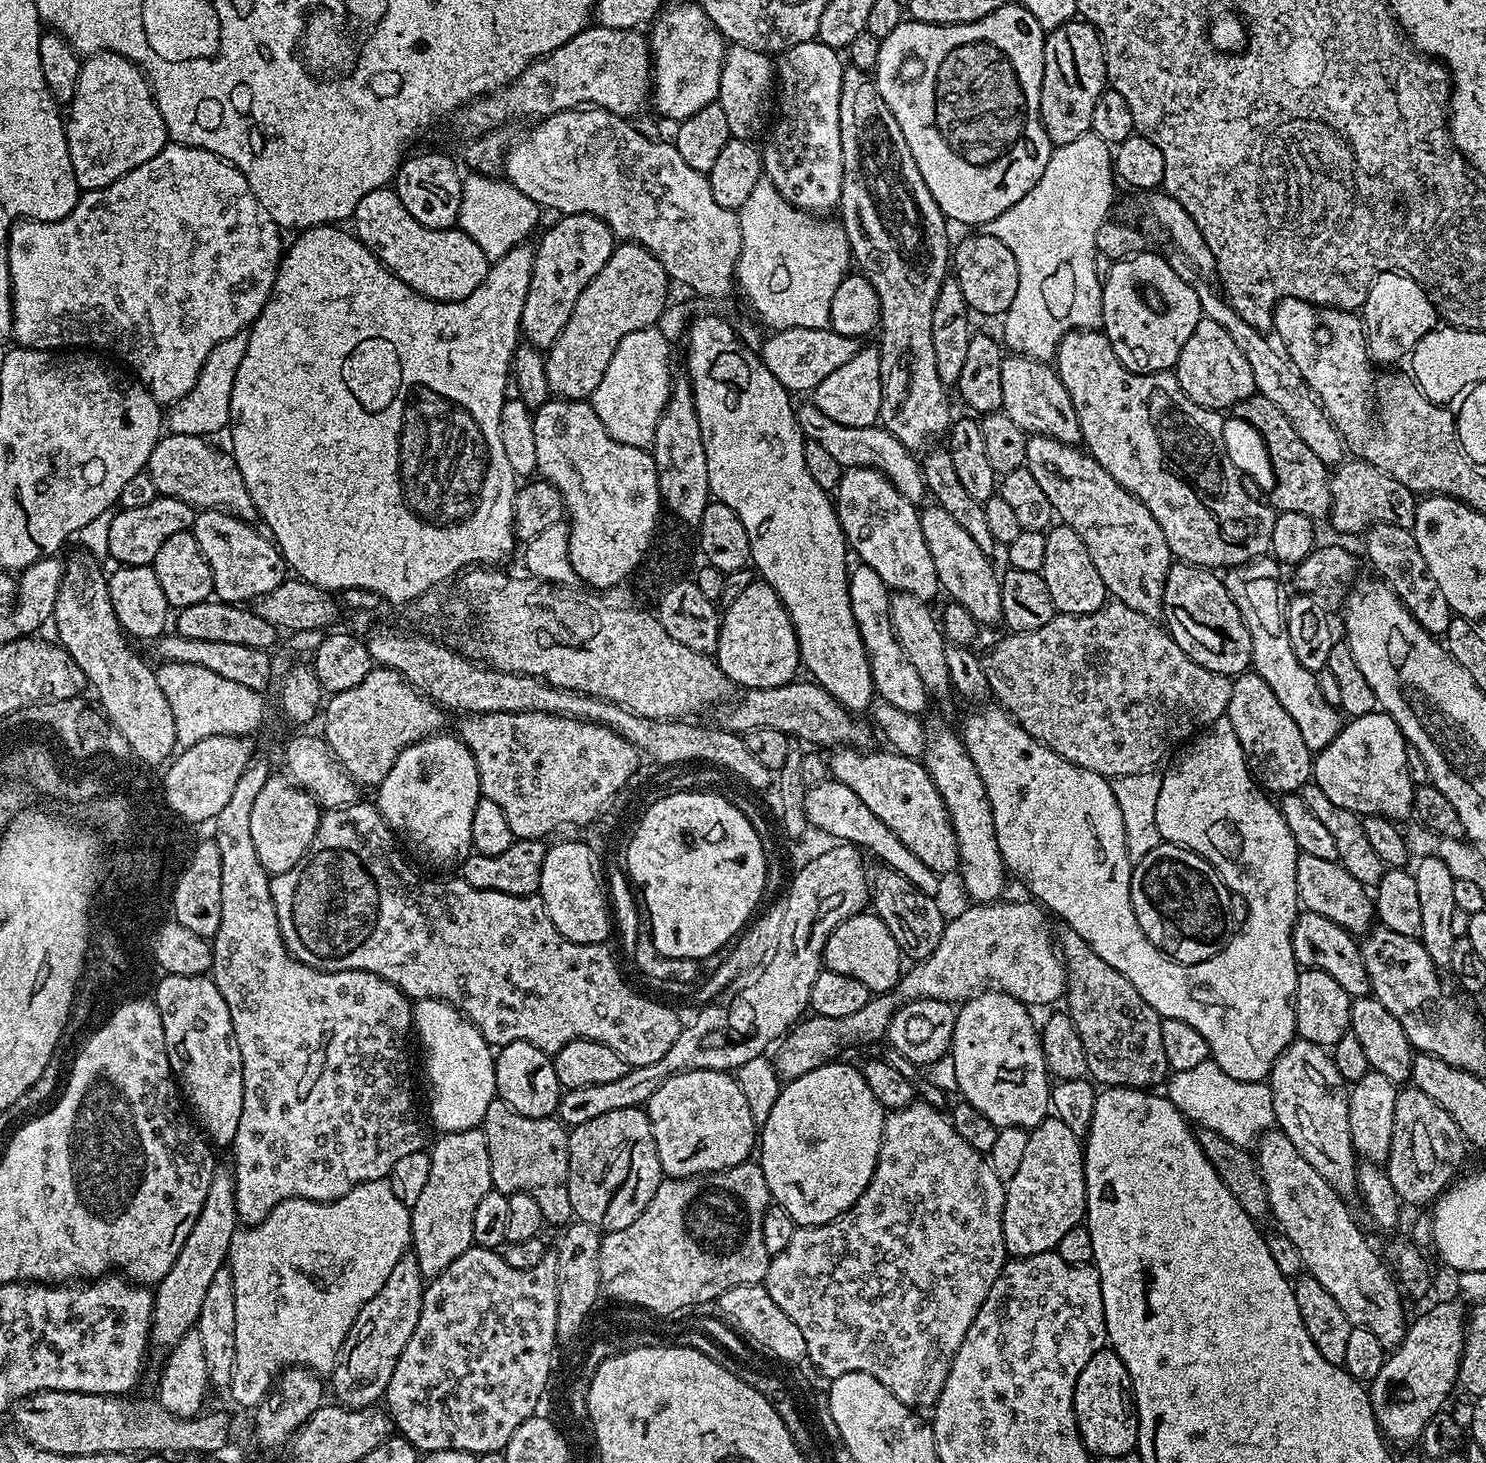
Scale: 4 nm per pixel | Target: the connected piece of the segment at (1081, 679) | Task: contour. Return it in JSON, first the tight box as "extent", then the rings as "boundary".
{"extent":[982,602,1232,778],"boundary":[[[1119,602],[1105,603],[1103,608],[1085,616],[1057,614],[1050,622],[1046,622],[1046,626],[1042,626],[1038,630],[1004,634],[1004,637],[997,642],[996,648],[990,649],[986,654],[983,653],[982,659],[986,670],[986,682],[990,682],[990,690],[995,703],[1008,715],[1013,716],[1022,726],[1022,730],[1026,730],[1026,734],[1030,734],[1038,742],[1042,742],[1047,748],[1054,750],[1070,763],[1091,772],[1097,772],[1099,776],[1105,778],[1129,776],[1155,769],[1157,767],[1155,764],[1175,744],[1183,745],[1185,742],[1191,741],[1194,734],[1207,729],[1217,718],[1225,715],[1232,694],[1232,680],[1229,677],[1198,666],[1198,662],[1191,660],[1178,646],[1178,642],[1174,642],[1171,634],[1157,621],[1146,618],[1146,614],[1138,614],[1138,610],[1130,610],[1130,606]]]}

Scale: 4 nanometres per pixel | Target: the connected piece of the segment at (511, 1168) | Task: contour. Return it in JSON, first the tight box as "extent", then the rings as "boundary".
{"extent":[482,1099,573,1226],"boundary":[[[495,1099],[486,1106],[482,1125],[490,1150],[490,1178],[495,1191],[511,1194],[525,1192],[538,1202],[549,1225],[564,1226],[573,1219],[568,1189],[568,1133],[552,1116],[518,1114],[505,1100]]]}

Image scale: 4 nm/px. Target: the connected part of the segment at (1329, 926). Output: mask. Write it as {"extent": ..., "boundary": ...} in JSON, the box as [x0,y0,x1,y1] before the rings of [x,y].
{"extent":[1292,910,1372,997],"boundary":[[[1304,910],[1296,917],[1296,926],[1292,931],[1292,945],[1296,963],[1301,969],[1322,970],[1346,990],[1350,997],[1367,996],[1372,991],[1372,983],[1366,974],[1366,962],[1360,953],[1361,945],[1353,933],[1347,932],[1338,922],[1322,918],[1322,914]]]}

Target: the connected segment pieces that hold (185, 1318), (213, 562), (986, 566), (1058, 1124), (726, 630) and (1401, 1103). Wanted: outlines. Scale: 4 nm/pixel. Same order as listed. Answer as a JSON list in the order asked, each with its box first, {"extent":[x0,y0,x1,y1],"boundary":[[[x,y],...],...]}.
[{"extent":[151,1167,238,1350],"boundary":[[[217,1167],[214,1178],[210,1182],[210,1190],[206,1192],[206,1202],[202,1202],[202,1210],[194,1222],[194,1230],[190,1230],[190,1238],[186,1238],[186,1246],[182,1246],[182,1254],[170,1266],[170,1274],[162,1278],[154,1288],[154,1305],[152,1308],[152,1334],[151,1339],[156,1340],[165,1350],[171,1349],[179,1343],[184,1335],[196,1328],[196,1319],[200,1317],[202,1302],[206,1299],[206,1290],[218,1274],[220,1268],[229,1263],[230,1242],[238,1230],[238,1217],[236,1214],[236,1178],[231,1167]]]},{"extent":[190,510,286,605],"boundary":[[[200,510],[196,513],[190,531],[212,571],[212,590],[217,600],[247,605],[262,594],[270,594],[274,586],[286,579],[284,555],[259,527],[252,527],[256,526],[230,512]]]},{"extent":[920,502,1002,625],"boundary":[[[932,502],[929,505],[928,509],[920,512],[920,525],[930,558],[934,558],[934,570],[938,570],[941,589],[949,592],[955,603],[966,606],[980,625],[999,625],[1002,620],[1000,576],[988,561],[991,560],[989,553],[983,552],[978,542],[974,542],[974,538],[970,538],[970,534],[966,534],[966,530],[962,530],[962,526],[958,526],[952,515],[946,514],[939,504]]]},{"extent":[1002,1115,1088,1257],"boundary":[[[1049,1115],[1037,1128],[1031,1129],[1026,1142],[1026,1154],[1018,1166],[1018,1174],[1006,1181],[1004,1189],[1004,1213],[1002,1230],[1004,1231],[1004,1250],[1009,1257],[1033,1256],[1055,1250],[1066,1230],[1085,1219],[1088,1207],[1086,1178],[1084,1177],[1084,1150],[1081,1137],[1066,1126],[1056,1115]]]},{"extent":[714,582,801,689],"boundary":[[[754,582],[726,605],[720,621],[720,637],[714,653],[720,669],[741,689],[773,688],[791,684],[797,679],[796,668],[801,667],[800,647],[796,631],[784,603],[766,583]]]},{"extent":[1386,1086,1466,1205],"boundary":[[[1404,1086],[1396,1093],[1394,1102],[1394,1134],[1386,1161],[1386,1171],[1396,1191],[1396,1197],[1405,1205],[1431,1205],[1441,1192],[1453,1183],[1456,1171],[1464,1160],[1466,1141],[1460,1127],[1422,1090]]]}]

